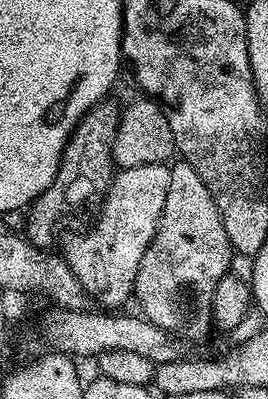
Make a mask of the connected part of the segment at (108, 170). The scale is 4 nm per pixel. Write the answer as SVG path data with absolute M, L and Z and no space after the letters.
M103 100L89 110L78 122L78 127L70 133L70 139L62 153L62 163L58 166L52 184L43 194L39 194L28 207L30 215L26 218L24 237L33 246L50 248L58 234L58 225L65 214L81 208L85 202L97 203L105 198L110 183L116 173L114 157L110 154L110 145L114 143L114 133L118 127L120 106L111 100Z

